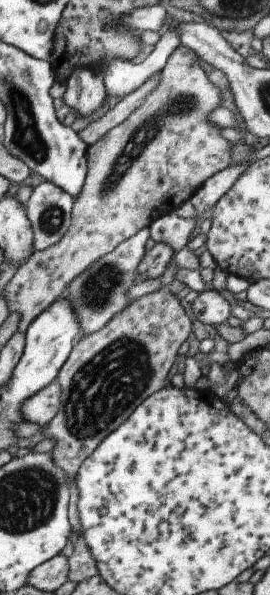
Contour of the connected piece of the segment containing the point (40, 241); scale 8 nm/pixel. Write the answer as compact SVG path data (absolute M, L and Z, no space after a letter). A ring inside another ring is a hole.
M49 181L32 188L24 210L33 231L35 251L52 247L65 235L72 205L73 198Z

